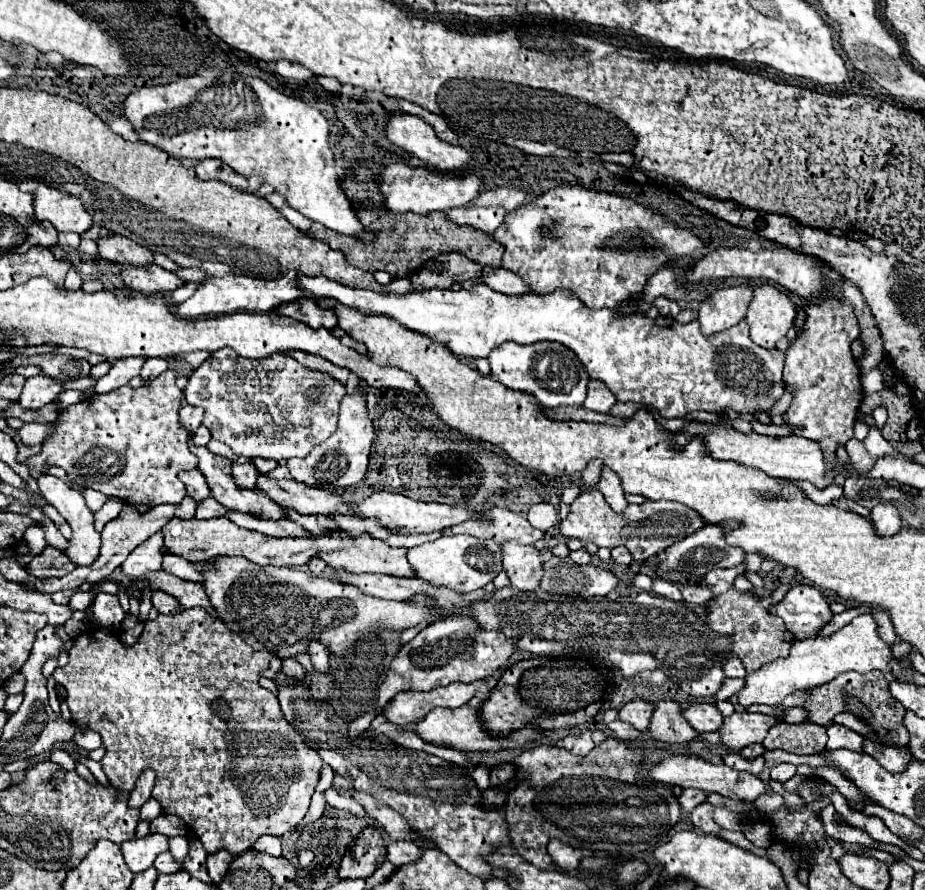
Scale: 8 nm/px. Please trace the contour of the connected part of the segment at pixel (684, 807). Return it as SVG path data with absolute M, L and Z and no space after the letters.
M683 790L683 794L679 796L679 806L683 814L689 814L695 806L699 806L705 800L705 792L703 790Z

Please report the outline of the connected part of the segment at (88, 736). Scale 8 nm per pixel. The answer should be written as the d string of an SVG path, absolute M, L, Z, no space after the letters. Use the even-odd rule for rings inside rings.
M79 726L79 728L75 730L75 734L73 734L73 742L75 742L79 748L91 752L91 750L95 750L95 748L101 746L101 736L99 736L95 730L91 732L91 730Z

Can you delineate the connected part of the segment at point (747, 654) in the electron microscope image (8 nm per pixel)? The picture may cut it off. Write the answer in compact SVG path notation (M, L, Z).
M729 590L711 600L709 626L733 638L733 652L741 658L747 672L753 672L779 656L787 656L793 642L793 634L785 630L785 624L781 622L781 618L777 618L777 614L765 610L753 594L741 594L737 590Z

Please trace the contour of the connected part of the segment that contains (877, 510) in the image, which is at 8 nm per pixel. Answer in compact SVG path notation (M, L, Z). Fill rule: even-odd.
M881 502L871 510L871 522L879 534L891 536L901 528L901 516L895 502Z

